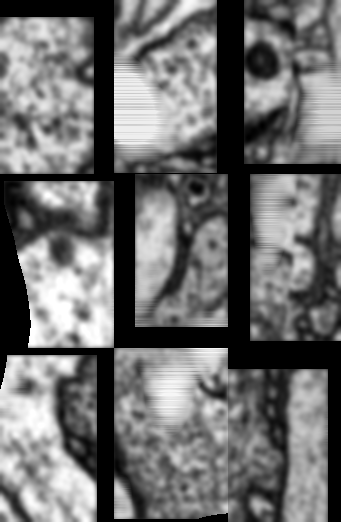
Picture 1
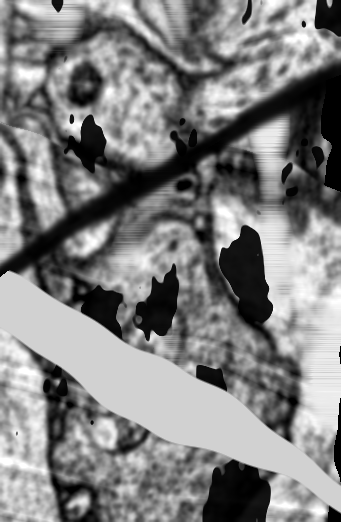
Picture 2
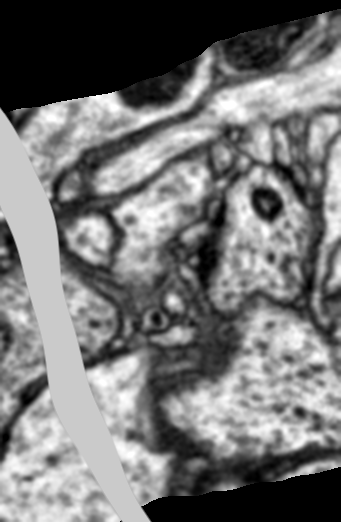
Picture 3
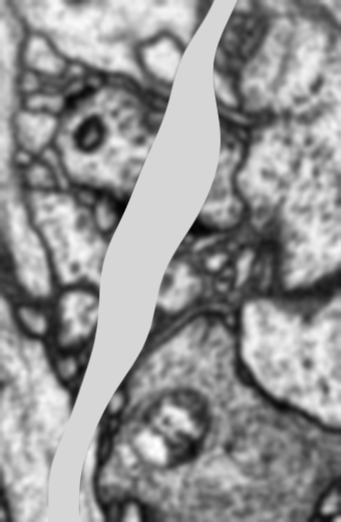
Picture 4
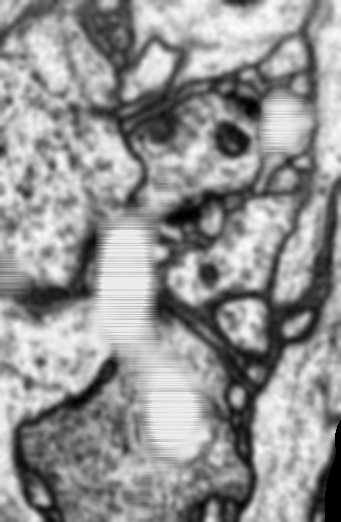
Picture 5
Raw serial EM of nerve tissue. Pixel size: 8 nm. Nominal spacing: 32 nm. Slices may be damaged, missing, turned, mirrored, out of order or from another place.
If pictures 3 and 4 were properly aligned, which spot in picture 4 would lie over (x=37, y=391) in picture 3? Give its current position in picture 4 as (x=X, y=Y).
(x=244, y=368)

